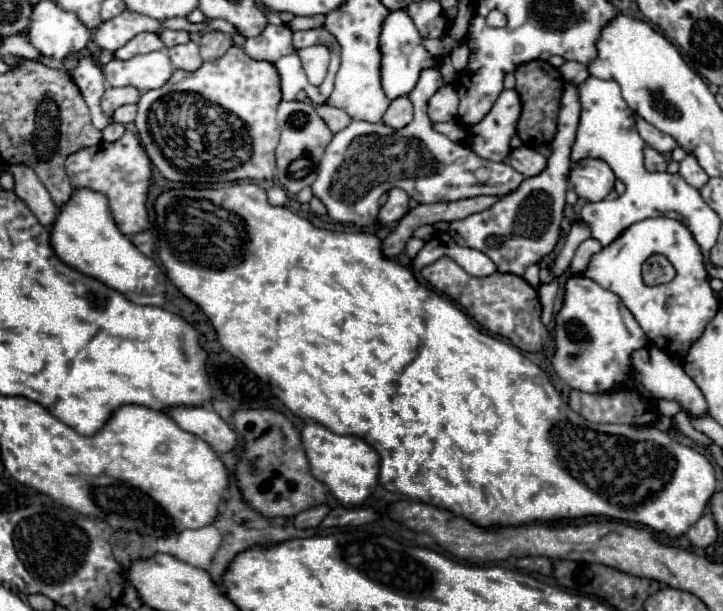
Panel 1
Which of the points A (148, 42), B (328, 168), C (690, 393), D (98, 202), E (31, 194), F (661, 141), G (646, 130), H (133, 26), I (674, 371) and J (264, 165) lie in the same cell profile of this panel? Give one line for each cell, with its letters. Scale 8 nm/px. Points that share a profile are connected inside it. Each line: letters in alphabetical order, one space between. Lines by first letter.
A
B
C I
D
E
F G
H
J

